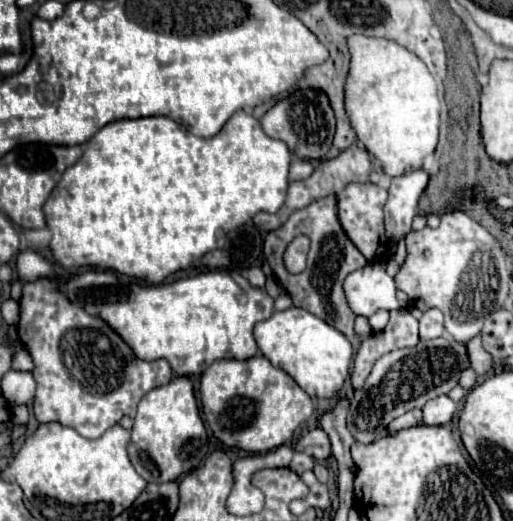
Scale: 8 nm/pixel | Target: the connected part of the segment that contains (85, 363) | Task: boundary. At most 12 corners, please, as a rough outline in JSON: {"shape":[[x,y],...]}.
{"shape":[[49,277],[17,335],[33,413],[97,439],[173,377]]}

